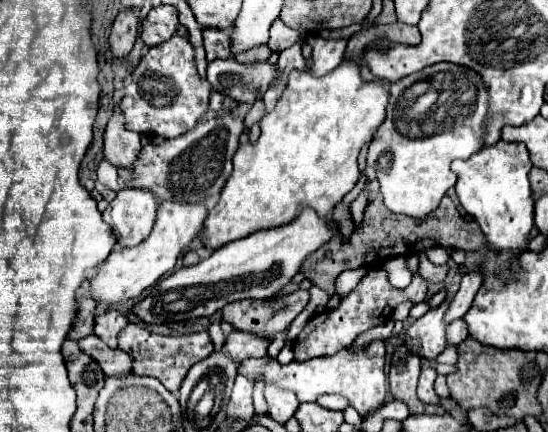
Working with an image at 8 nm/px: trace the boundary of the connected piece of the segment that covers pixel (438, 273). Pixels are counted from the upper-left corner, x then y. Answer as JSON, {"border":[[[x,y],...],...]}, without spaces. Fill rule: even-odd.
{"border":[[[421,253],[419,259],[421,259],[421,263],[419,263],[419,273],[421,273],[421,277],[423,277],[425,281],[429,281],[429,283],[441,283],[441,281],[445,281],[445,277],[447,277],[447,273],[449,273],[449,265],[433,265],[433,263],[425,257],[425,253]]]}

